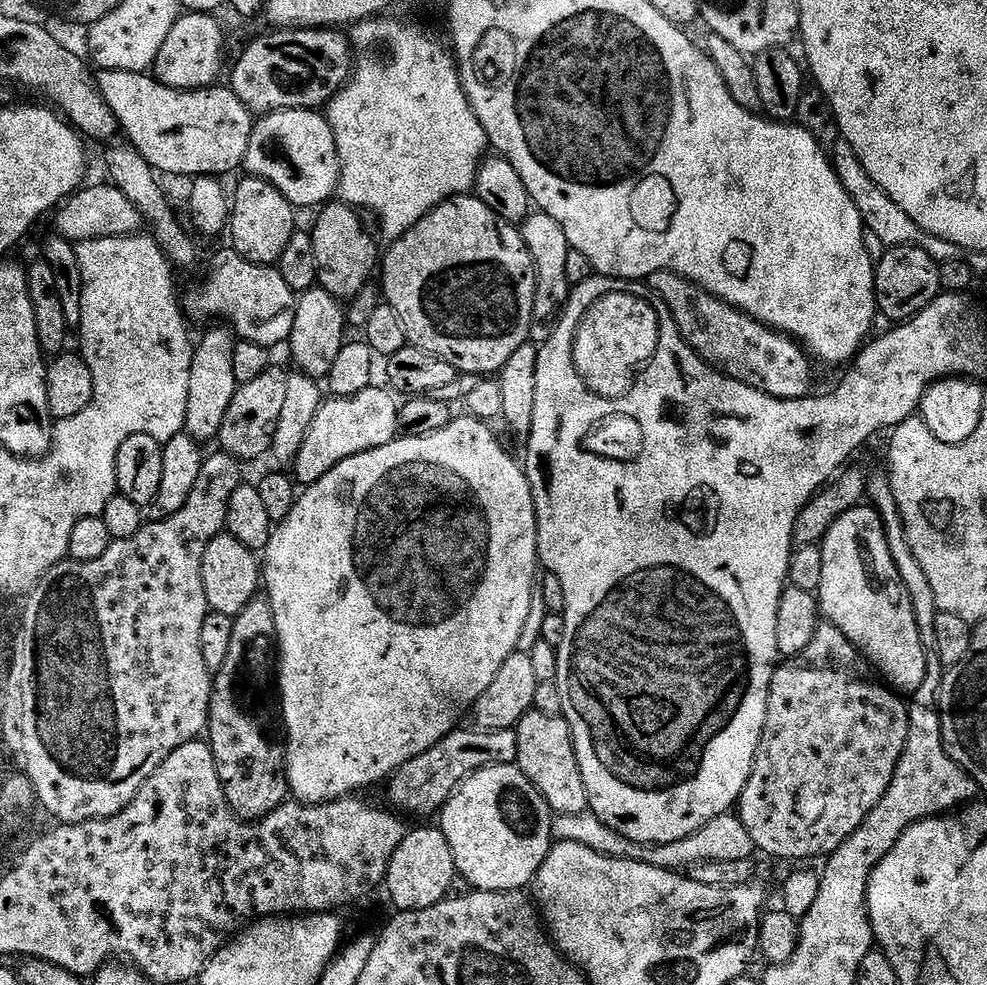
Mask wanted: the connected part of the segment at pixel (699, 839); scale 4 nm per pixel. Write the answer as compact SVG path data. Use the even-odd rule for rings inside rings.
M588 812L582 815L557 815L552 822L552 839L556 842L561 840L578 842L603 856L613 856L619 860L633 860L655 868L669 870L688 870L695 865L709 862L721 864L731 860L747 860L754 852L750 834L746 834L746 828L742 826L739 815L736 814L725 814L714 818L710 822L706 822L706 826L702 826L694 834L690 834L678 842L655 846L635 844L632 840L625 840L624 837L605 827L596 816Z

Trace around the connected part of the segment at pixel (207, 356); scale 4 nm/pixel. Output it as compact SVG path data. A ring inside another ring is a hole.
M225 330L225 332L208 332L201 340L199 337L195 345L184 432L197 442L215 441L224 426L226 410L230 410L230 402L238 387L234 374L237 343L237 337L231 331Z

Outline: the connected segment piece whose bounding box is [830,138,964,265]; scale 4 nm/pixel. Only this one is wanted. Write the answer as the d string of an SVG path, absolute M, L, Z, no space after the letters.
M843 138L837 139L834 150L831 149L830 159L833 168L843 184L843 188L850 198L853 199L859 213L862 214L863 222L867 222L868 216L880 216L880 232L873 235L873 239L882 244L885 249L901 248L904 245L914 245L934 258L937 264L949 264L952 261L963 259L964 252L952 243L939 239L937 236L930 235L921 229L920 226L900 206L898 206L882 189L873 183L872 179L865 173L865 168L858 162L857 155L853 148Z

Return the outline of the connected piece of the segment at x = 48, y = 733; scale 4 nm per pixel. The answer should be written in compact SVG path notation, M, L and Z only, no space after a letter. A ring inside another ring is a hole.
M223 450L217 453L217 456L209 455L205 459L194 486L194 494L190 494L186 506L178 510L178 514L153 519L153 524L145 523L132 538L113 540L106 554L102 554L102 558L94 558L94 562L72 560L59 564L27 597L29 600L23 613L21 633L14 639L11 655L16 659L16 668L12 673L6 718L10 743L20 759L20 769L27 769L29 779L34 784L35 799L60 824L85 824L87 820L105 820L116 816L130 806L138 790L142 790L154 770L158 770L158 766L162 766L162 762L166 762L166 758L170 758L178 746L186 746L186 742L197 739L207 729L214 674L206 666L206 658L202 658L202 622L206 622L210 611L206 590L202 586L202 558L206 554L206 546L210 546L212 539L225 531L228 503L230 498L234 498L234 490L238 490L242 483L241 461Z

